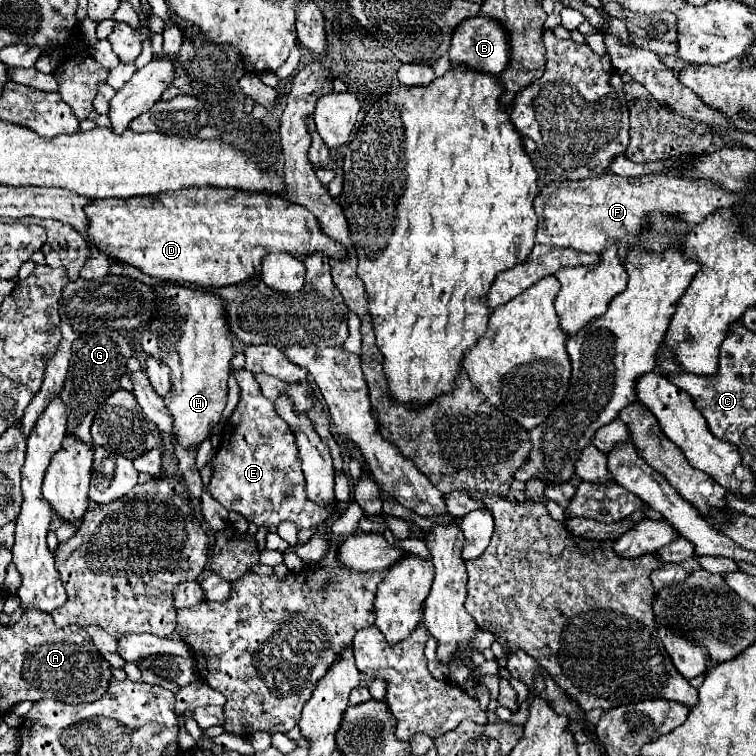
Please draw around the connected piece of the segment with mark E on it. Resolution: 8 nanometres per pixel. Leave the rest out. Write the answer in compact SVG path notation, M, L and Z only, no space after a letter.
M239 369L235 378L241 390L241 401L223 429L223 443L211 463L213 475L209 493L227 511L243 515L257 527L279 525L281 521L291 521L299 529L319 527L335 514L337 504L320 507L309 501L291 429L275 413L273 403L263 397L253 373Z

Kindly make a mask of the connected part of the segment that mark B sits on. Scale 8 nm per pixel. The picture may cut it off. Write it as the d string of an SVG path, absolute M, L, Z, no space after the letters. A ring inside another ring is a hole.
M473 17L473 19L463 21L453 33L451 51L449 51L451 67L467 67L473 71L497 75L507 67L509 55L511 55L511 49L509 49L507 33L497 21L491 21L485 17Z

